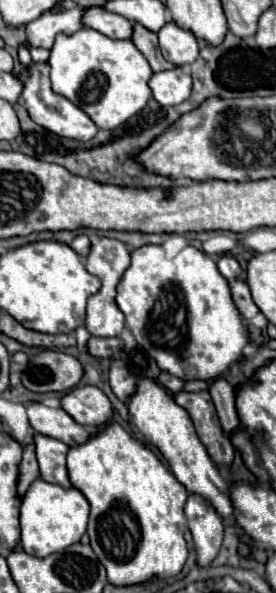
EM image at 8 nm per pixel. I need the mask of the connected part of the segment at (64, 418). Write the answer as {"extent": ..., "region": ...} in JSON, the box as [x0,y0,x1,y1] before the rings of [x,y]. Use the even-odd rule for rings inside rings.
{"extent":[25,403,93,445],"region":[[[27,403],[25,409],[29,423],[37,433],[63,441],[65,445],[83,443],[93,435],[93,429],[79,425],[63,409],[51,409],[41,403]]]}

